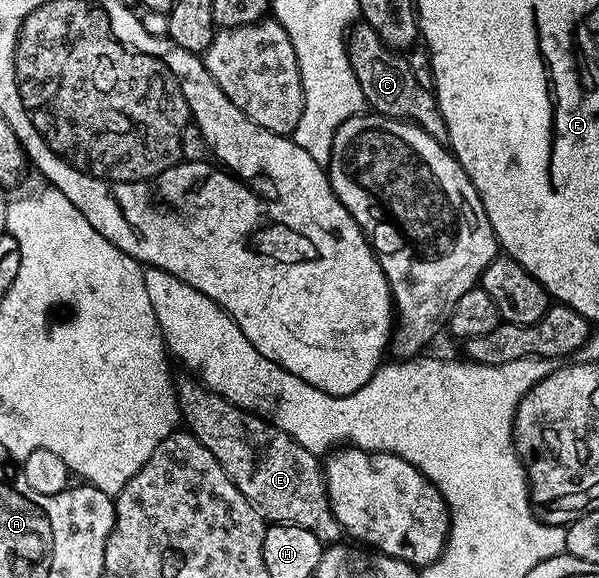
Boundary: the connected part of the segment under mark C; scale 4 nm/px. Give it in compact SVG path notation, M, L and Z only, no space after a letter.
M361 21L351 27L347 38L347 54L361 87L363 100L372 112L395 120L412 121L438 141L446 142L448 128L445 127L445 119L434 92L422 87L414 78L407 58L390 49L370 24Z

